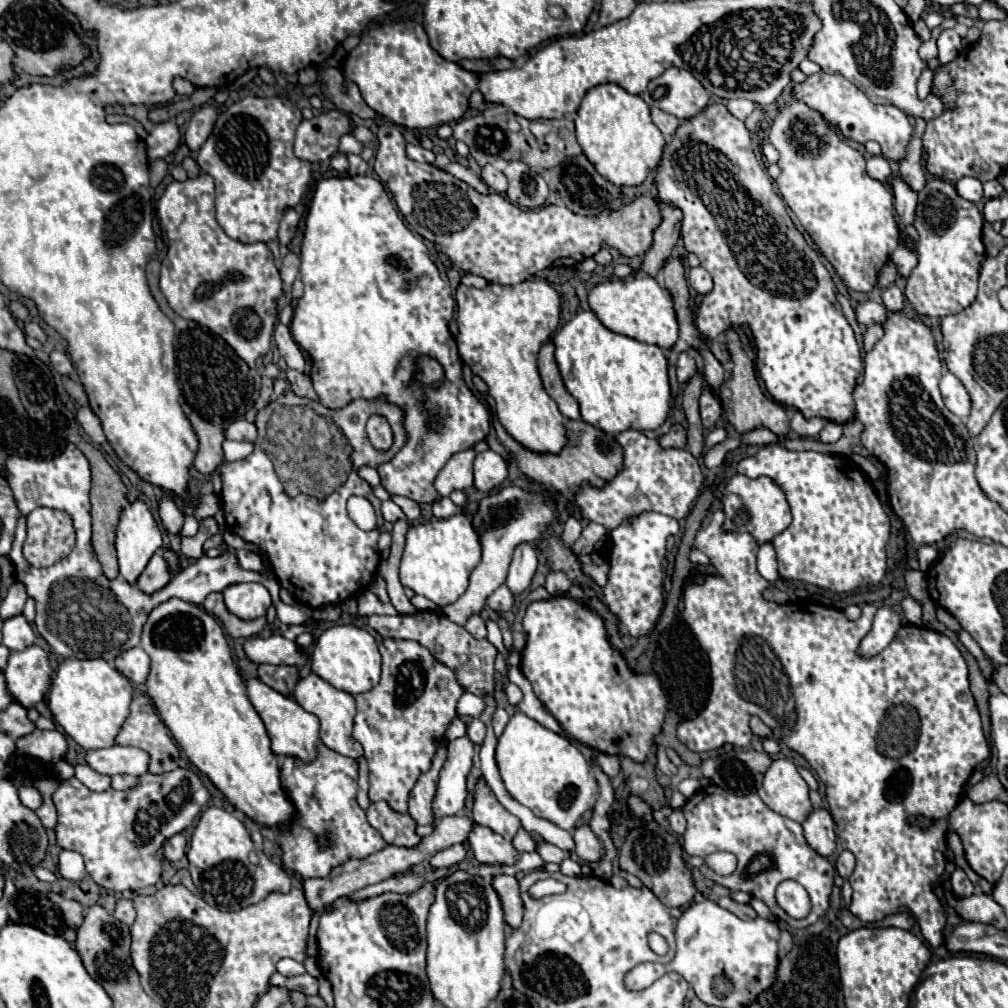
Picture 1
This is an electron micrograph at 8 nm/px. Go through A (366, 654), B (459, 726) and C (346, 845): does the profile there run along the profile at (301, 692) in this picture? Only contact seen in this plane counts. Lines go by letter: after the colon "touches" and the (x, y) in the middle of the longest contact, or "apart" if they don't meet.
A: touches (331, 684)
B: apart
C: touches (336, 751)

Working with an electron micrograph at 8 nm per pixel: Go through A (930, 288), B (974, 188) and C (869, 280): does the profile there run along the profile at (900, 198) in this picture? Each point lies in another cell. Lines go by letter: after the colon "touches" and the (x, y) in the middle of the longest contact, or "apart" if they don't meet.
A: touches (915, 207)
B: apart
C: touches (893, 203)

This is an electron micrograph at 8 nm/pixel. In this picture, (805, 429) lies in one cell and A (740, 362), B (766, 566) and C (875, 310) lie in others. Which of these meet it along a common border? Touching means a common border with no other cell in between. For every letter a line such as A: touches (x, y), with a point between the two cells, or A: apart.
A: touches (789, 421)
B: apart
C: apart

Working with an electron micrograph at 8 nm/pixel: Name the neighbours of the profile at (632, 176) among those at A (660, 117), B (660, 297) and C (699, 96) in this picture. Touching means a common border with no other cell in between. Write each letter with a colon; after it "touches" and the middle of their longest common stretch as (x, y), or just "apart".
A: touches (655, 124)
B: apart
C: touches (645, 101)

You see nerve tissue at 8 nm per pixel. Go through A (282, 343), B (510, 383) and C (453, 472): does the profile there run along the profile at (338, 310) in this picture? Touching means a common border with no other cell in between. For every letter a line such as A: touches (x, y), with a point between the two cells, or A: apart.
A: touches (295, 340)
B: touches (458, 350)
C: touches (443, 466)

